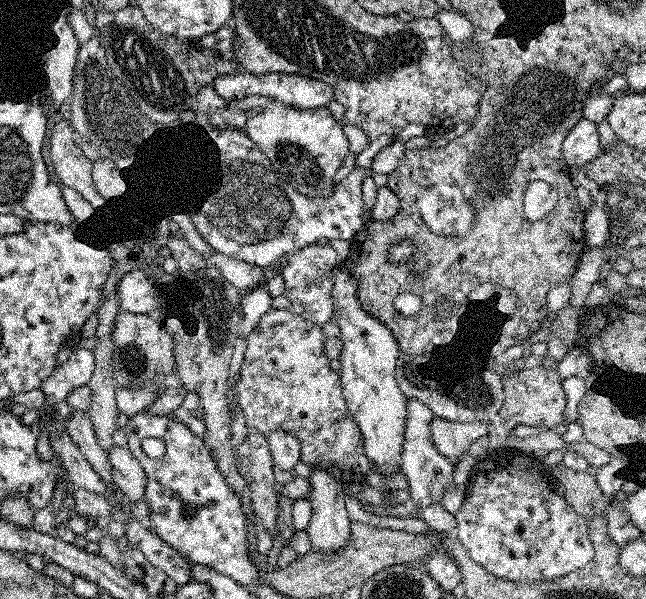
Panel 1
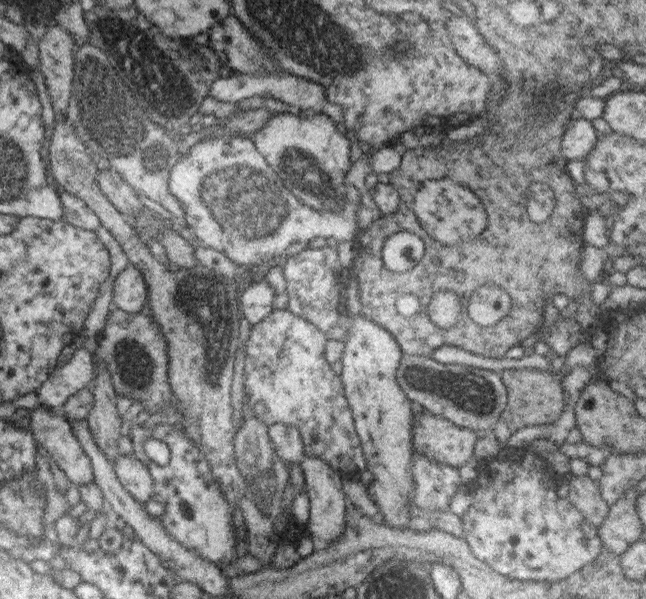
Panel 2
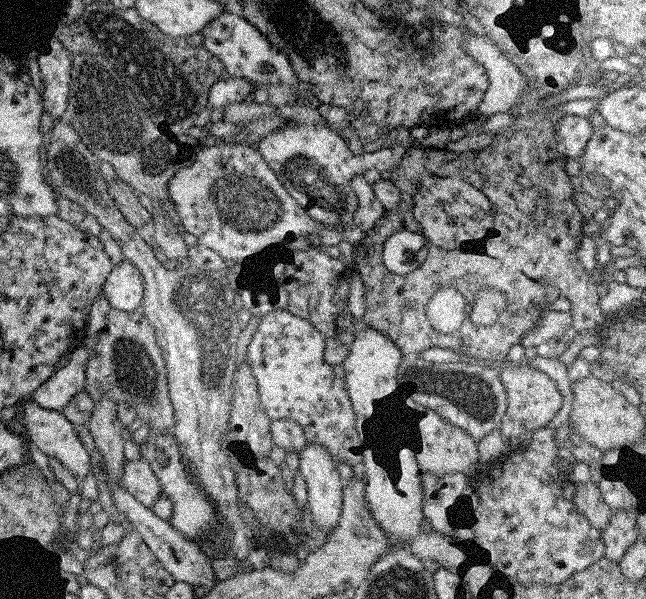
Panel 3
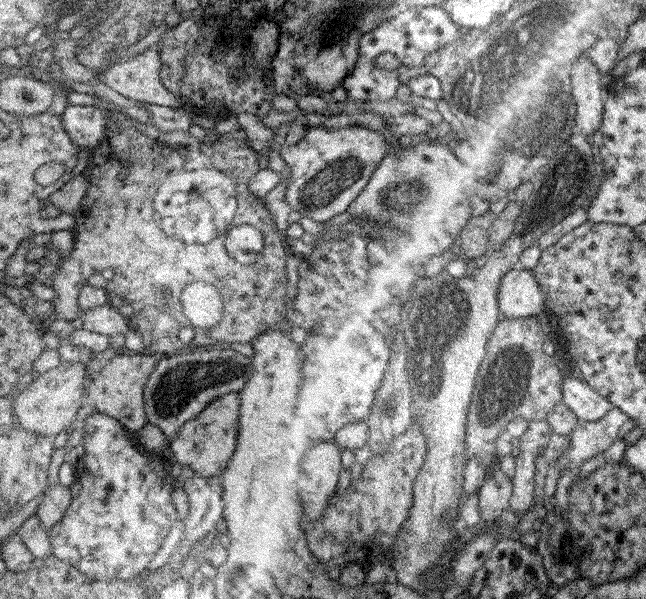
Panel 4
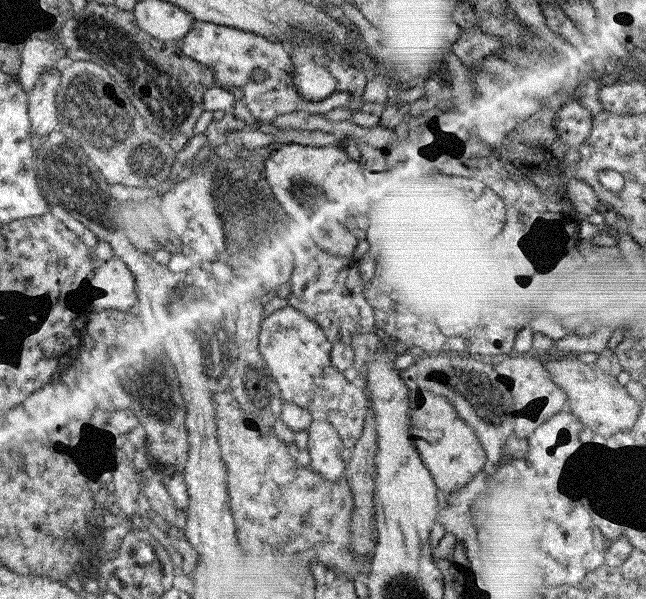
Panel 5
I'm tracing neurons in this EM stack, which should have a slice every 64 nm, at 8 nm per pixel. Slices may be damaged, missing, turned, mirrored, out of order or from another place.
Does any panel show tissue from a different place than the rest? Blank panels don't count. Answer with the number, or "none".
none

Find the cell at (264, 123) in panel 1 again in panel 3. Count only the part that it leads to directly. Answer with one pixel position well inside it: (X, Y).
(313, 164)

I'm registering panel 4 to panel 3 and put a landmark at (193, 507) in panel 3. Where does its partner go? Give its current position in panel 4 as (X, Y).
(447, 516)

